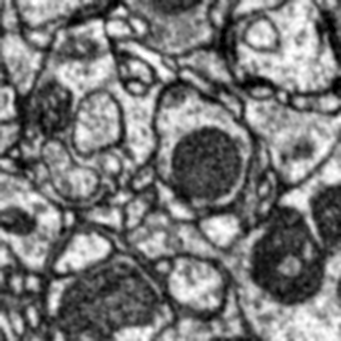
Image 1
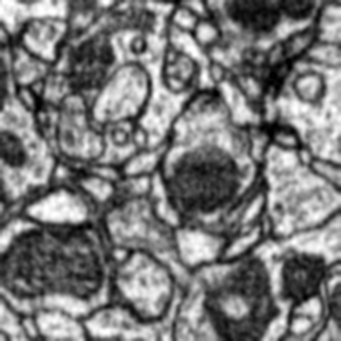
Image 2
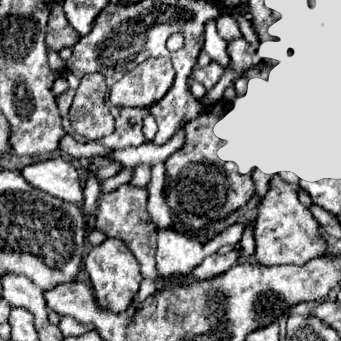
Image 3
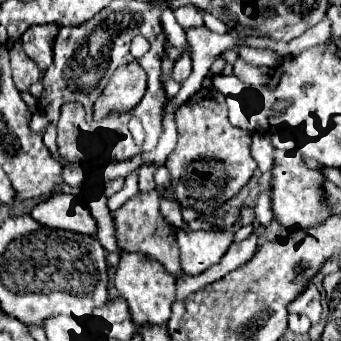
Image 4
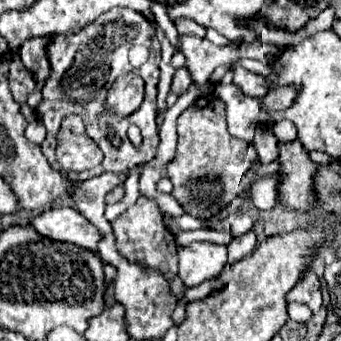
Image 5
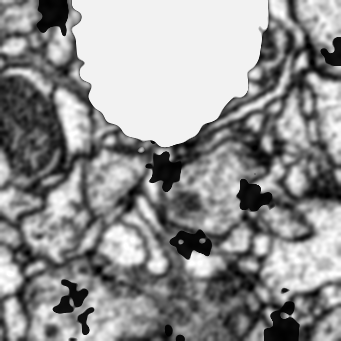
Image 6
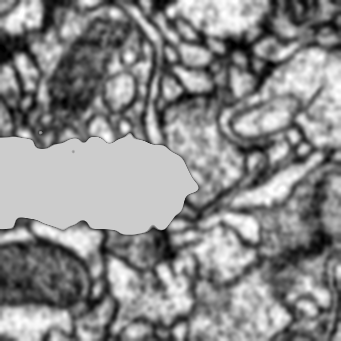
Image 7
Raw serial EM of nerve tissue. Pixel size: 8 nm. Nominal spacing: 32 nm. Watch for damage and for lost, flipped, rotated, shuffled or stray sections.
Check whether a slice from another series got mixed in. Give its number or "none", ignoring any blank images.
none

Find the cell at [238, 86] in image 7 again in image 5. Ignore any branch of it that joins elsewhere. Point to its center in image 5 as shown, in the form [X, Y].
[254, 86]

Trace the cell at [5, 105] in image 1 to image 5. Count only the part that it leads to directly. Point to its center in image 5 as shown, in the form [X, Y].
[33, 54]

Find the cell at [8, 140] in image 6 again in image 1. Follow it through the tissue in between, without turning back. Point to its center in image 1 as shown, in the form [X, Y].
[117, 302]

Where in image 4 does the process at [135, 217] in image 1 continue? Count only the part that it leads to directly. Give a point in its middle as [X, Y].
[146, 175]

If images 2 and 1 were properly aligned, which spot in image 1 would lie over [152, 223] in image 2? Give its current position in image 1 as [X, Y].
[176, 226]

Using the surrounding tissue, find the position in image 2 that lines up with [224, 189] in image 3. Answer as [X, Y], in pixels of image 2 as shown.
[227, 173]

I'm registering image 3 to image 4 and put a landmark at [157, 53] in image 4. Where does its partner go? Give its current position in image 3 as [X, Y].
[190, 54]

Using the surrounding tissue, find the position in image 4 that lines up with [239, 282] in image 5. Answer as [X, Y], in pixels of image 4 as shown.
[238, 292]

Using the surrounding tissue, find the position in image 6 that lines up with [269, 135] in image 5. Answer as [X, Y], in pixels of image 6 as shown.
[248, 235]

